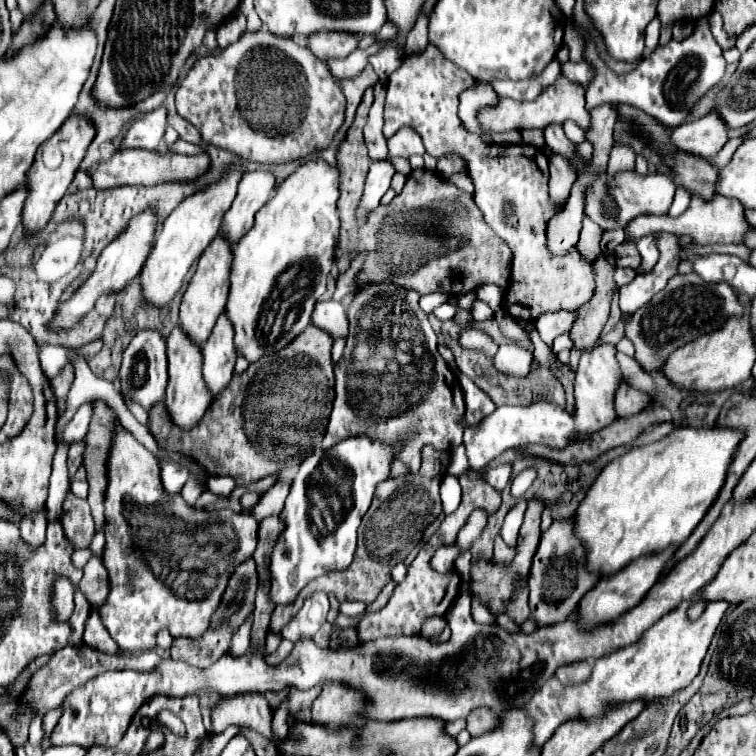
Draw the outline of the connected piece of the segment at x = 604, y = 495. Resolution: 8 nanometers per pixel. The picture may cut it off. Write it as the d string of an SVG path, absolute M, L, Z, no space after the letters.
M682 427L658 443L630 449L606 465L574 513L574 533L588 551L588 569L606 577L642 555L664 551L670 545L682 545L718 499L742 439L742 429Z

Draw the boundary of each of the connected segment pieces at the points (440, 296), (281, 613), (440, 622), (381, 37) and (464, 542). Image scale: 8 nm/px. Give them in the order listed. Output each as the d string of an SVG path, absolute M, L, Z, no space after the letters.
M430 293L430 295L422 295L420 297L420 307L426 311L426 313L432 313L438 305L450 301L452 295L446 295L446 293Z
M292 603L292 605L278 605L272 613L272 619L270 619L270 631L272 633L280 633L282 627L298 613L298 603Z
M434 617L434 619L428 619L428 621L424 623L422 635L424 635L426 639L434 639L434 637L438 637L438 635L442 633L442 629L444 629L444 627L446 627L444 617Z
M387 21L375 34L376 42L383 42L397 36L397 27L391 21Z
M484 511L472 513L472 517L468 519L468 525L464 525L464 529L460 529L460 533L458 533L458 547L460 547L460 551L470 549L472 541L476 537L480 537L480 533L482 533L482 529L486 525L486 519L488 519L488 515Z

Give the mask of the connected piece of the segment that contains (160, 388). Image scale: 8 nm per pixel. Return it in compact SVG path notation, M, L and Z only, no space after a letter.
M142 329L136 333L128 349L124 351L124 361L120 367L120 385L122 393L132 397L144 409L160 403L166 393L168 371L166 371L166 339L156 329Z

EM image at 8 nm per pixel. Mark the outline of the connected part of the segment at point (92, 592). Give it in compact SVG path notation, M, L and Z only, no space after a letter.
M100 559L88 561L84 567L84 577L80 581L80 591L92 605L104 605L110 593L110 581L108 581L108 571L102 565Z

